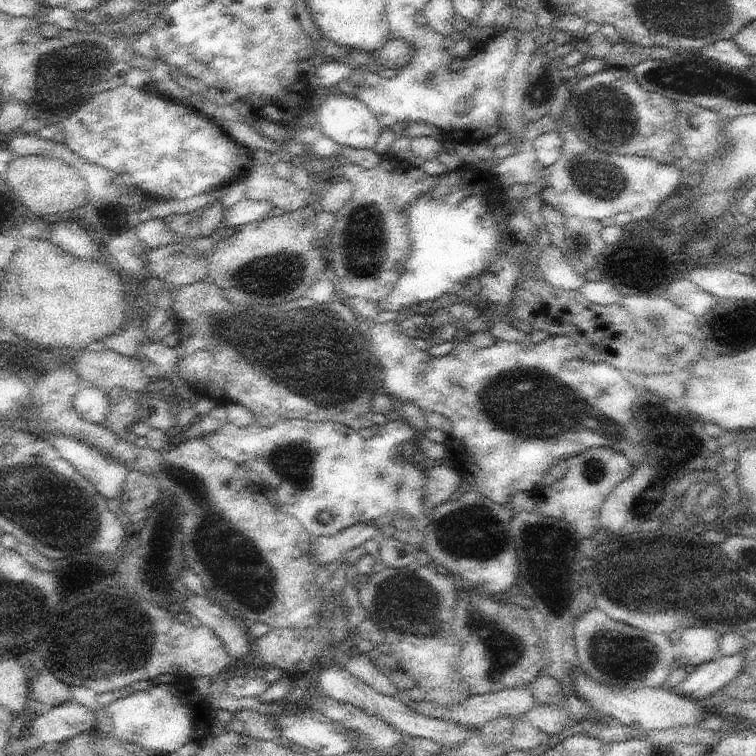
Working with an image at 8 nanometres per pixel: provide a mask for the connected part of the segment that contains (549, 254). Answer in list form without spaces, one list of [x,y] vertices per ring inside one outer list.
[[[550,244],[537,258],[540,272],[552,286],[566,290],[581,290],[586,284],[587,280],[583,275],[578,274],[570,265],[568,254],[563,253],[558,246]]]

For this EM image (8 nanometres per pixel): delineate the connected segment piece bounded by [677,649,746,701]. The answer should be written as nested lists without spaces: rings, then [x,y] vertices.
[[[746,650],[732,656],[719,656],[710,662],[699,664],[694,672],[688,673],[684,682],[677,688],[682,696],[703,701],[715,692],[734,683],[734,678],[742,673],[746,666]]]

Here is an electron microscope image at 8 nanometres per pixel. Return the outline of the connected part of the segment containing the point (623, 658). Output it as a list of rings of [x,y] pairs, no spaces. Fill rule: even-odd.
[[[596,606],[575,618],[574,636],[582,672],[608,686],[628,687],[632,690],[662,686],[666,684],[671,672],[681,665],[680,661],[674,659],[673,642],[666,634],[648,632],[616,622]]]

